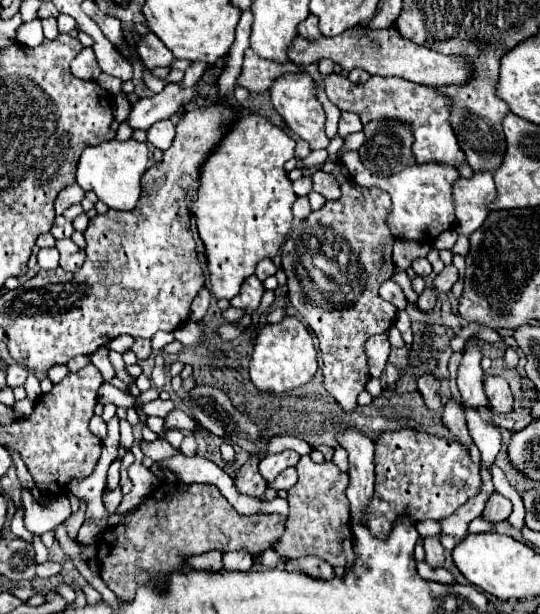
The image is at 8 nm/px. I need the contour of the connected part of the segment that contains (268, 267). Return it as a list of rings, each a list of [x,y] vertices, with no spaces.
[[[265,258],[265,260],[261,260],[259,264],[257,264],[257,270],[255,270],[255,276],[257,278],[261,278],[261,280],[265,280],[265,278],[269,278],[269,276],[273,276],[277,272],[277,268],[275,268],[275,264],[269,260],[269,258]]]

